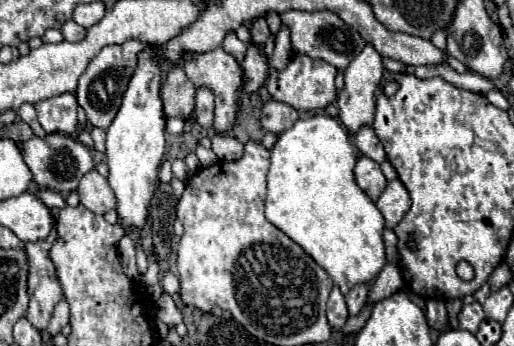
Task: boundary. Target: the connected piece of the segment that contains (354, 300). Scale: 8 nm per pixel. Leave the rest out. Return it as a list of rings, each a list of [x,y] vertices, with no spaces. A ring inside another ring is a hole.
[[[364,282],[356,284],[356,286],[346,294],[346,304],[348,304],[350,316],[356,316],[356,314],[362,310],[362,306],[366,304],[366,294],[368,294],[368,284],[364,284]]]

